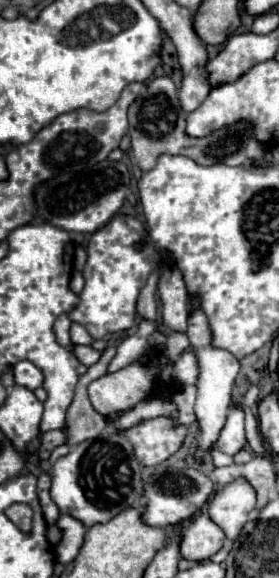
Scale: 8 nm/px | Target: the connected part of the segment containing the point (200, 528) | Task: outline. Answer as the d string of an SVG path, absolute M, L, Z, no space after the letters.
M200 514L188 528L182 532L180 556L192 562L204 562L222 548L224 532L212 522L208 514Z

